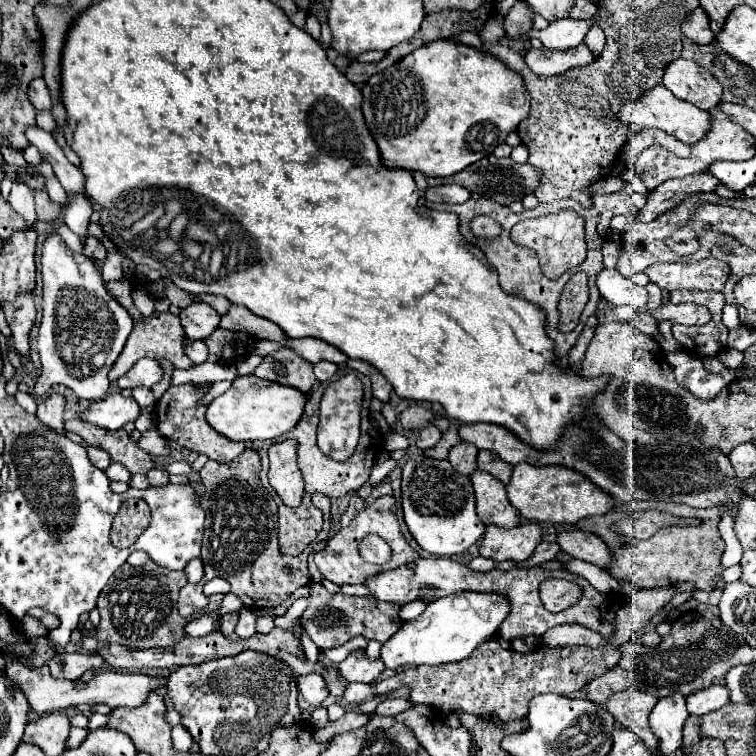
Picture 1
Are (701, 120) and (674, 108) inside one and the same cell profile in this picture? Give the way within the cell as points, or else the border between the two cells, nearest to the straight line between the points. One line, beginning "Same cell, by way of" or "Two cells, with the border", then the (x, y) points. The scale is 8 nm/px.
Same cell, by way of (688, 113)

